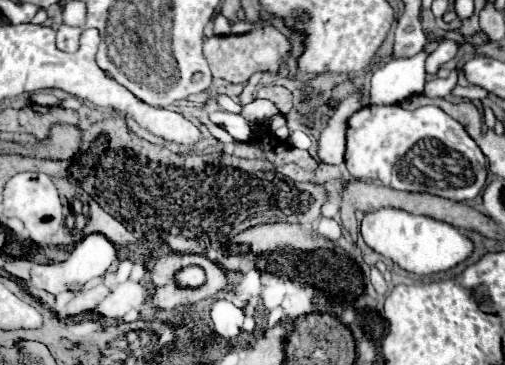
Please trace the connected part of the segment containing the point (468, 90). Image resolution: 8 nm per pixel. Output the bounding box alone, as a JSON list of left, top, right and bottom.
[452,71,489,101]

